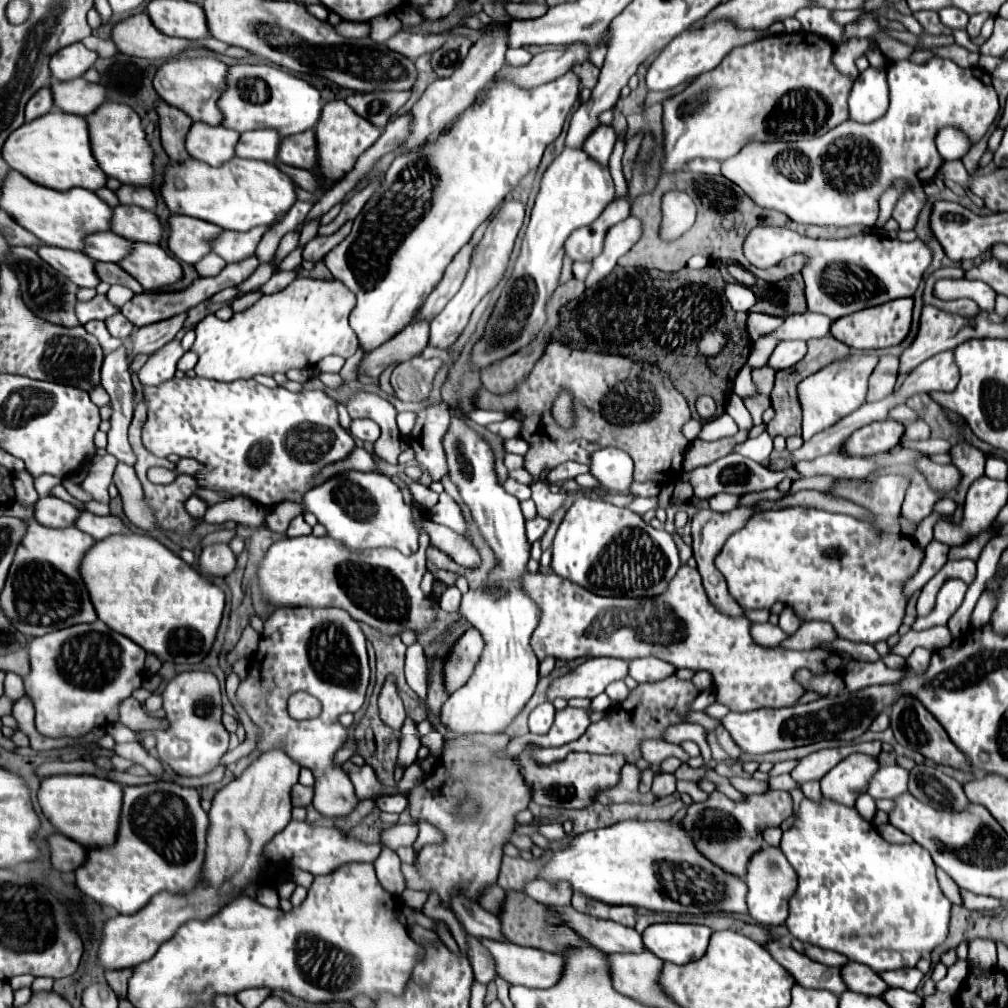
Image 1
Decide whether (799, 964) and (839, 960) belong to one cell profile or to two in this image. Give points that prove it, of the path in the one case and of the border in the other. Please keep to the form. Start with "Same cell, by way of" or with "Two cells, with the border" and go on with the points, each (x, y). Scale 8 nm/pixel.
Two cells, with the border (790, 942), (795, 951), (807, 955), (809, 959), (817, 961), (817, 963), (823, 963), (823, 965), (829, 965), (829, 967), (840, 968)

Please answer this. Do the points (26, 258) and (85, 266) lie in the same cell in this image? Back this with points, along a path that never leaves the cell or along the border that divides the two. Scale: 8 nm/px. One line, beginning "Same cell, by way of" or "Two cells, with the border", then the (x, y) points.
Two cells, with the border (37, 251), (39, 257), (46, 264), (49, 264), (55, 271), (69, 279), (70, 282), (75, 283), (78, 288)

